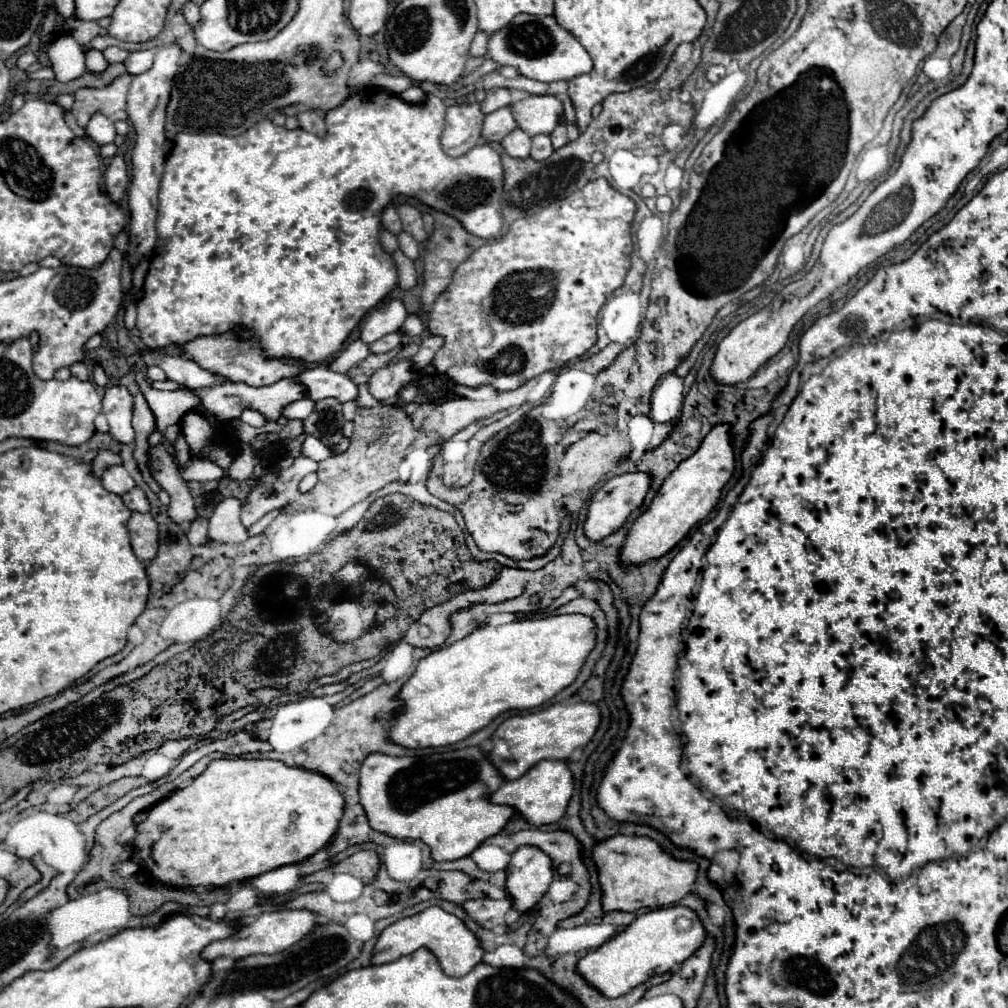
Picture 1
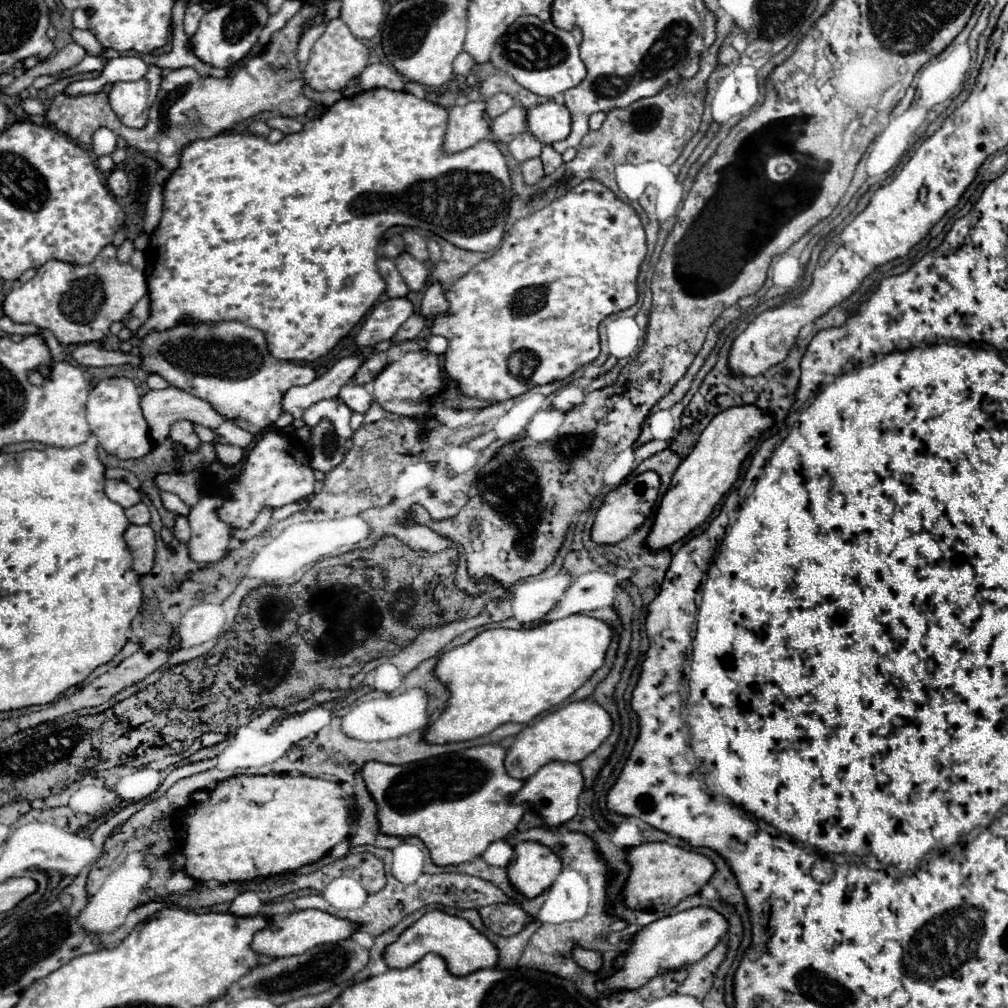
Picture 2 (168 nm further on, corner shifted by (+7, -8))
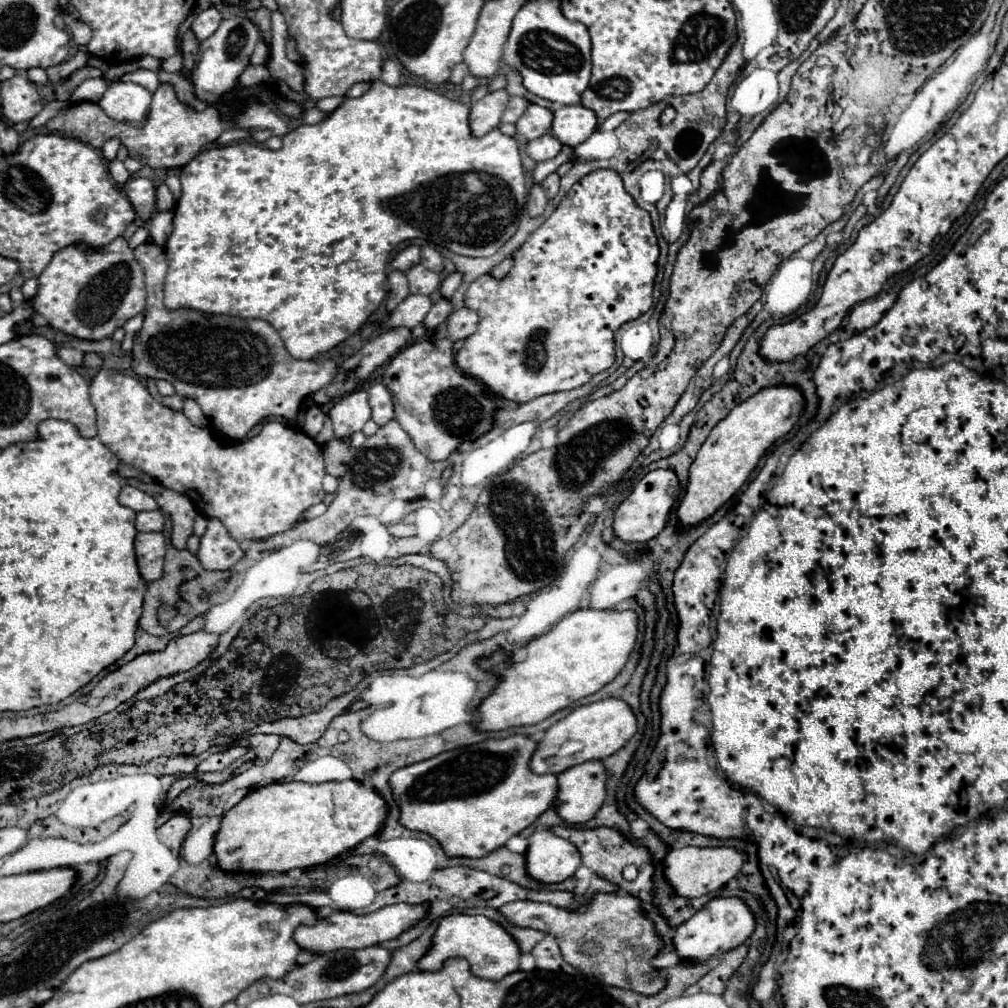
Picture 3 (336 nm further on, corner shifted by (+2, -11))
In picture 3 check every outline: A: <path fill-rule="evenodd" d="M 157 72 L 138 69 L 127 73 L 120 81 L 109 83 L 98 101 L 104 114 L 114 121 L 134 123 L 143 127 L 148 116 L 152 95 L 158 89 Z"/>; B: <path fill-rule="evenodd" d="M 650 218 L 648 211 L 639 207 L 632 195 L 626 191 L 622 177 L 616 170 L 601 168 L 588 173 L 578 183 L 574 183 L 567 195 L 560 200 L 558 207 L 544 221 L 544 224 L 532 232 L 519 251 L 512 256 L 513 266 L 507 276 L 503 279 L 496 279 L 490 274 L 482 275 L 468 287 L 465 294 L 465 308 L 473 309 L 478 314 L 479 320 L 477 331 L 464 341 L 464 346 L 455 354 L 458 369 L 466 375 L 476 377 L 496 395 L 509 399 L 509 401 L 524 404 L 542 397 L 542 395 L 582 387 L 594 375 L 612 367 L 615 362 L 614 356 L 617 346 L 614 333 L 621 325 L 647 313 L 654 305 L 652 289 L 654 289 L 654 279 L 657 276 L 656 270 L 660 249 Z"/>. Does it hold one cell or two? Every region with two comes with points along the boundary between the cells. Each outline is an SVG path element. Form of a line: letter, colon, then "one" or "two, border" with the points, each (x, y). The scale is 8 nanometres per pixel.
A: two, border (121, 80), (135, 82), (152, 94)
B: one

